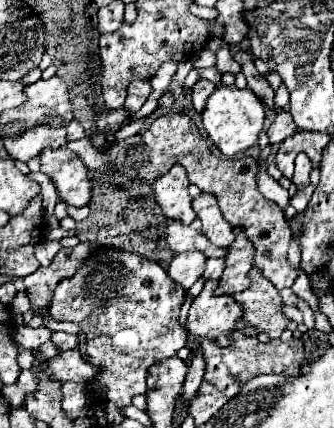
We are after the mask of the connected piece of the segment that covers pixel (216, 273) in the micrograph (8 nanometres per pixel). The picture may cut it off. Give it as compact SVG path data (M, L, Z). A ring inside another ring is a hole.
M210 258L206 262L206 272L204 272L204 278L214 278L218 280L222 276L222 266L224 266L224 258Z

